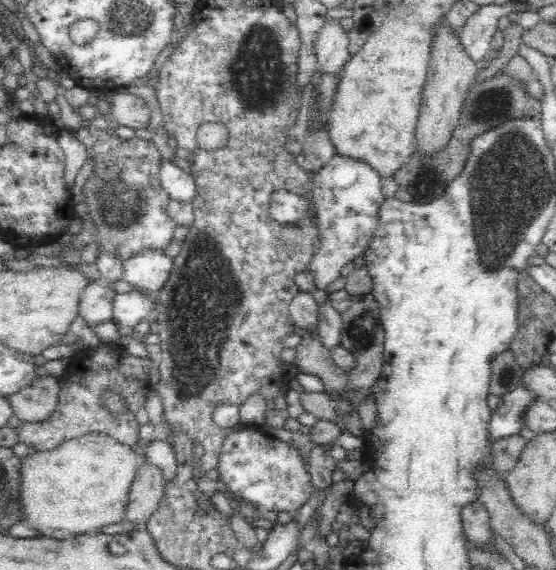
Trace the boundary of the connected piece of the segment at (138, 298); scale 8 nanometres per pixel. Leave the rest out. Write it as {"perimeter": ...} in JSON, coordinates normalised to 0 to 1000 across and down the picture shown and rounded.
{"perimeter":[[[245,505],[219,516],[212,514],[201,537],[201,561],[239,577],[277,540],[270,521]]]}

